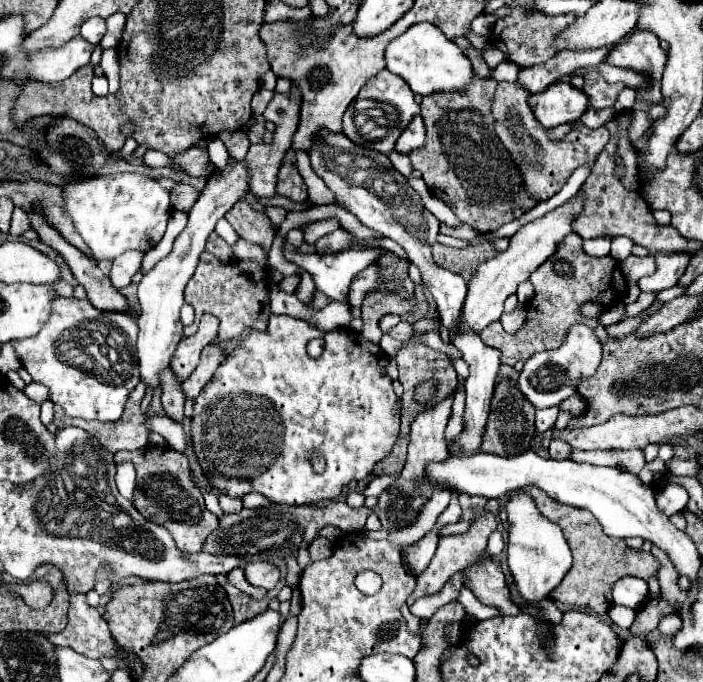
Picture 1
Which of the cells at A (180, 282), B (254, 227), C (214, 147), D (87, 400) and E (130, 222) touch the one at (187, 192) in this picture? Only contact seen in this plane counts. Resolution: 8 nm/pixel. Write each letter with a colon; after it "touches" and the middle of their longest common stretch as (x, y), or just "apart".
A: touches (194, 202)
B: apart
C: apart
D: apart
E: touches (169, 200)

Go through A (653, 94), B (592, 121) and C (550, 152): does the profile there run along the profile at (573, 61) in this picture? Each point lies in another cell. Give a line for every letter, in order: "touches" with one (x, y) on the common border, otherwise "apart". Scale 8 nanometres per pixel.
A: touches (606, 55)
B: apart
C: touches (523, 87)

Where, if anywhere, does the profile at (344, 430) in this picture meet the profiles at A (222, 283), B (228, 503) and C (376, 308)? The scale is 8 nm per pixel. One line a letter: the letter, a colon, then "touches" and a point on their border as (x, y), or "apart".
A: touches (257, 329)
B: touches (230, 495)
C: touches (368, 339)

